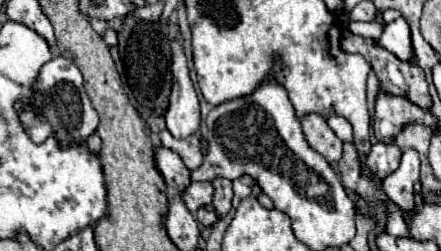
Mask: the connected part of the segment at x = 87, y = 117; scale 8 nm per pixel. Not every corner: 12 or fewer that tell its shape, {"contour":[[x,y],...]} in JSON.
{"contour":[[55,56],[39,72],[35,104],[45,118],[21,122],[33,142],[47,122],[63,146],[97,130],[99,116],[79,68]]}

